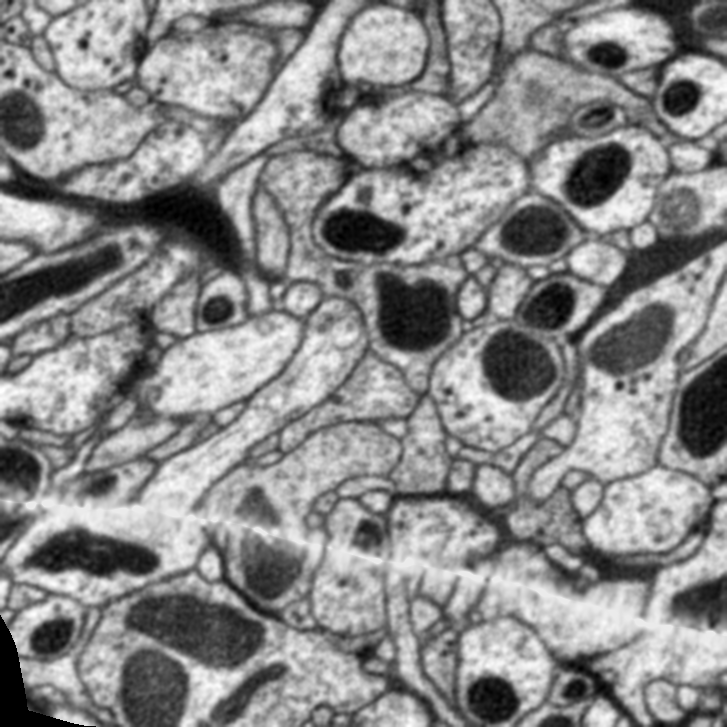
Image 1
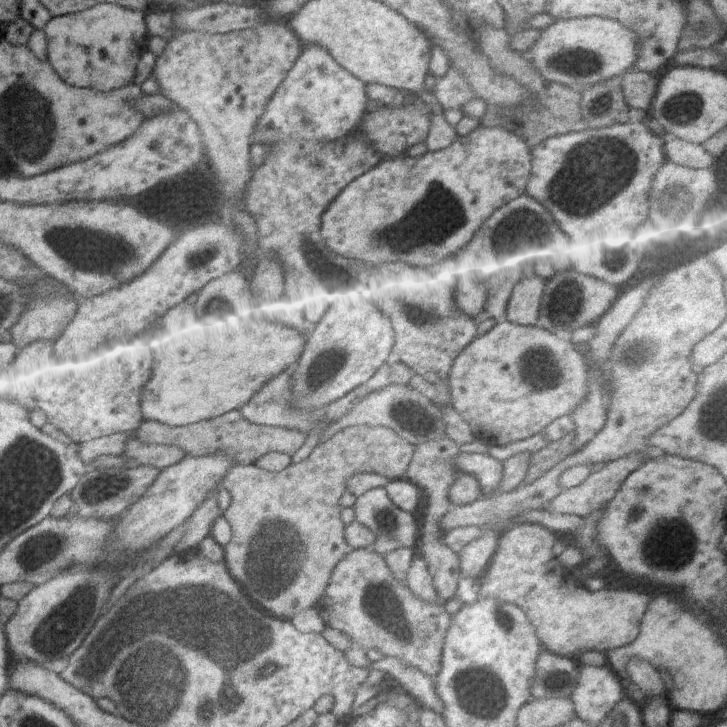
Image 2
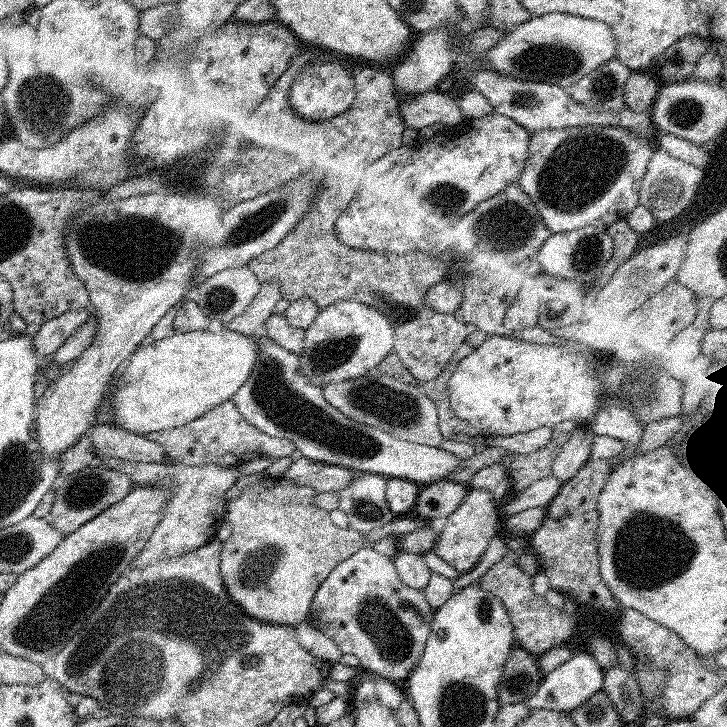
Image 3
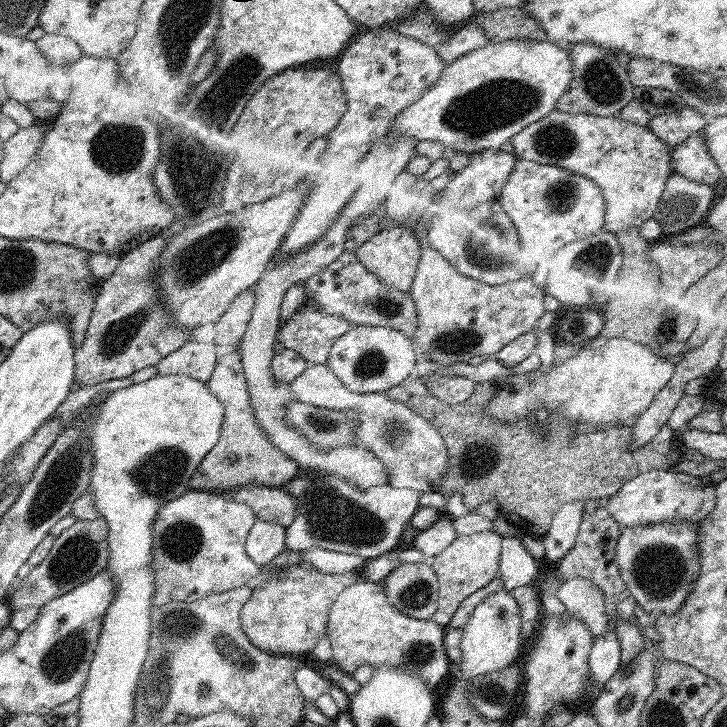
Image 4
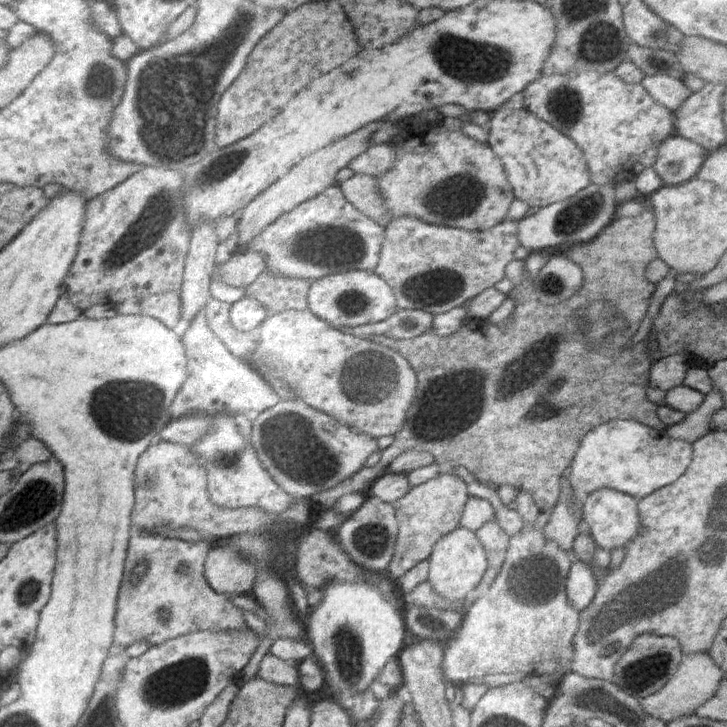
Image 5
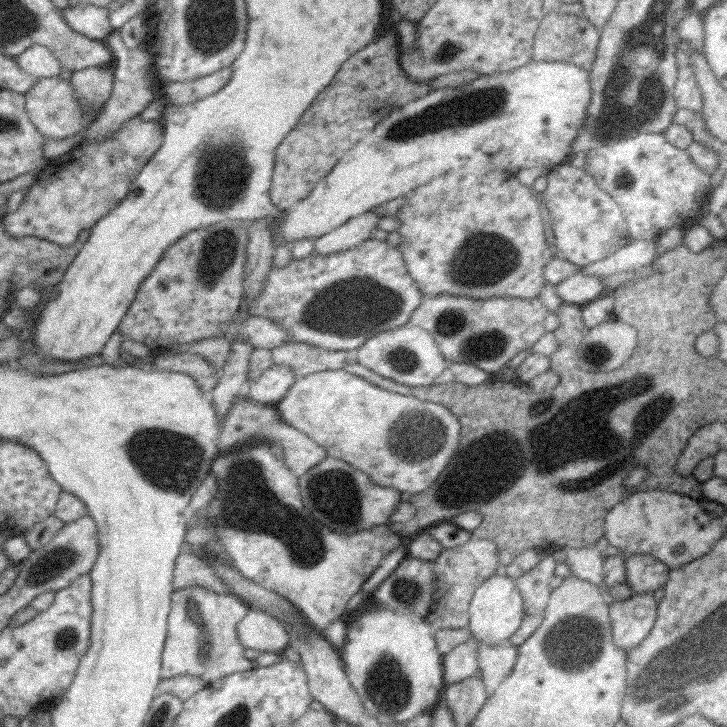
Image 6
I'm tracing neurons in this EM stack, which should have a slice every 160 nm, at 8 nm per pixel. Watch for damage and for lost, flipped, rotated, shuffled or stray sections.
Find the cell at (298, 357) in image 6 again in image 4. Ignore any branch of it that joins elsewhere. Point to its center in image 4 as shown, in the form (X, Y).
(310, 333)

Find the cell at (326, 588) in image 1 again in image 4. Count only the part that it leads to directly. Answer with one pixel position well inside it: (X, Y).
(363, 628)

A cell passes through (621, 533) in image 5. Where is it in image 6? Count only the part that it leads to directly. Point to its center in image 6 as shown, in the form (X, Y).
(645, 574)

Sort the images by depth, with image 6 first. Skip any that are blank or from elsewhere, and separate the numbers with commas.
6, 5, 4, 3, 2, 1

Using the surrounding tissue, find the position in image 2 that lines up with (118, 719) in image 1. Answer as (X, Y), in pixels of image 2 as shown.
(118, 715)

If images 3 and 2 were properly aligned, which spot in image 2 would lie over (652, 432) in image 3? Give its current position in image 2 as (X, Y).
(664, 422)

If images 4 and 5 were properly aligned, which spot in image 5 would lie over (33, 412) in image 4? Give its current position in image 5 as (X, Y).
(3, 343)

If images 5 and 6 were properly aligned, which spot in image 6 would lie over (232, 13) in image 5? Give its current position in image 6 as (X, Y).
(282, 69)

